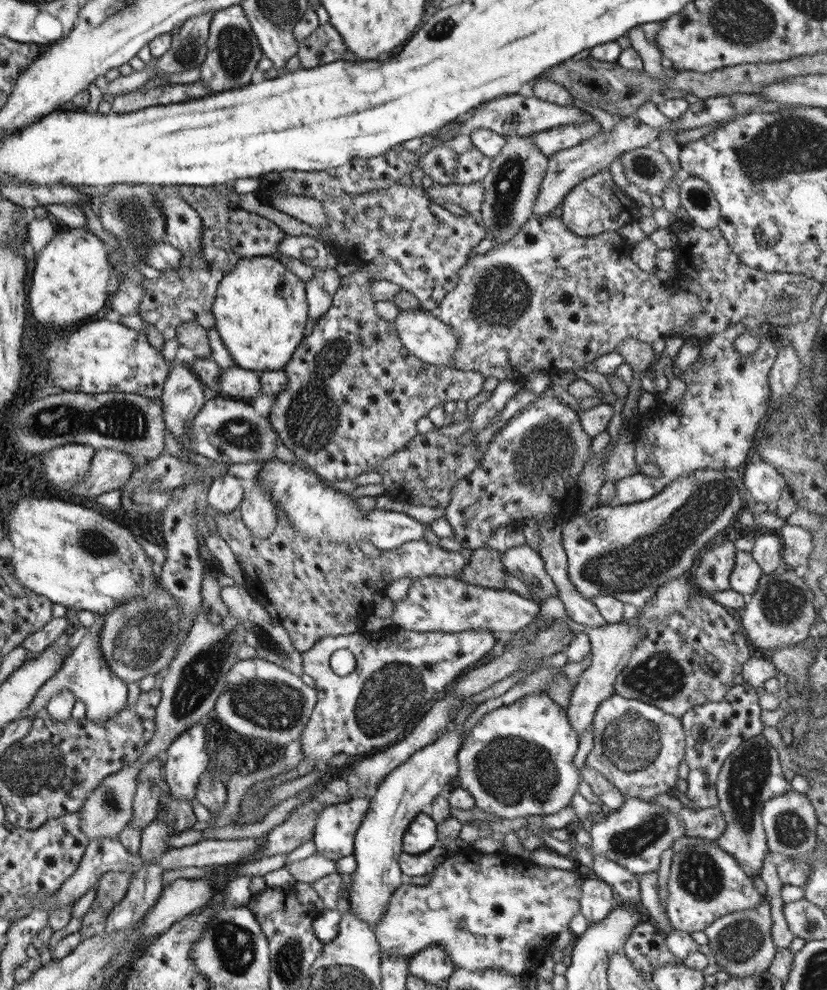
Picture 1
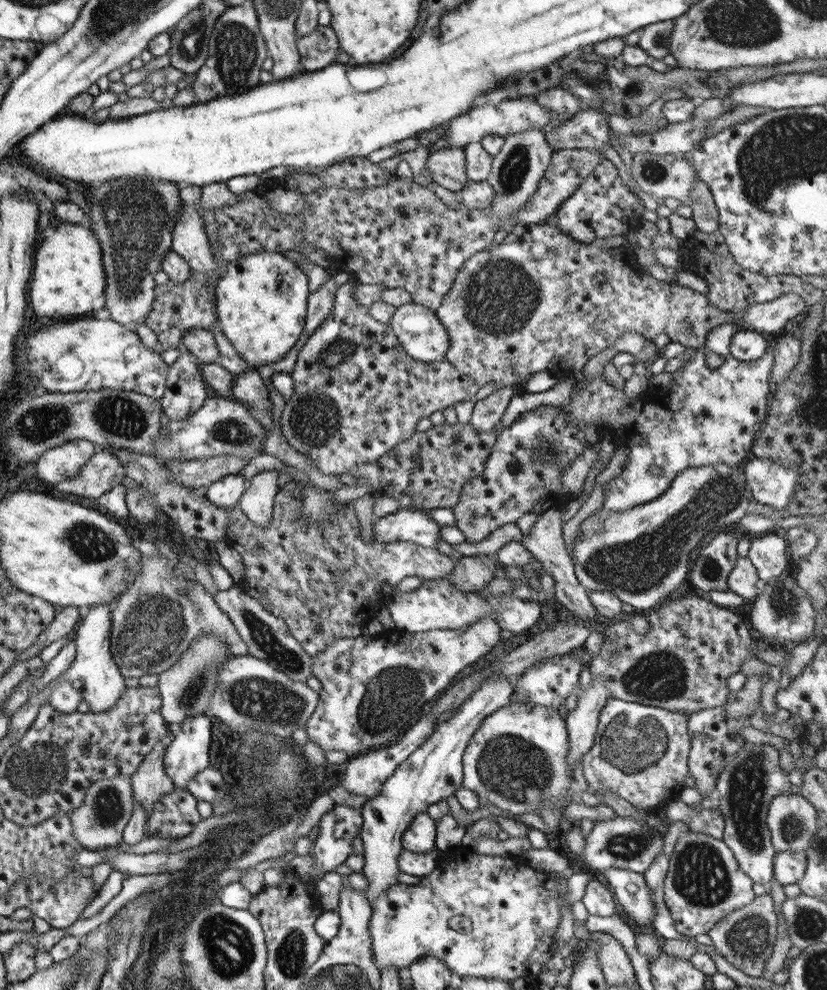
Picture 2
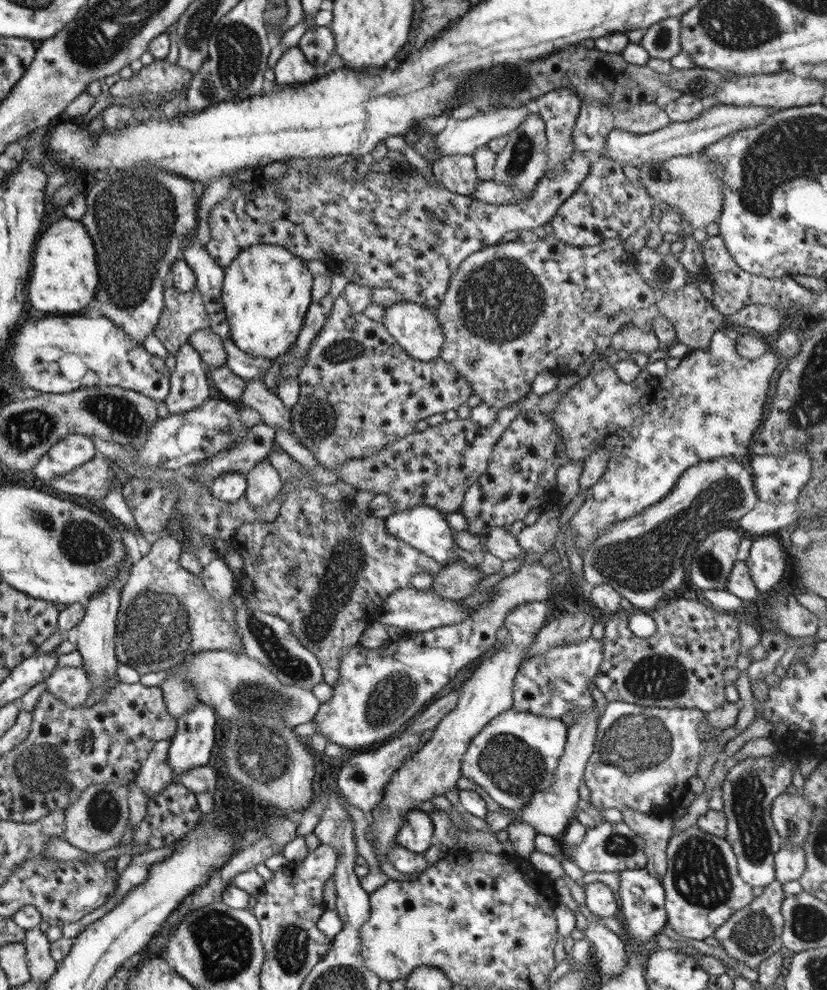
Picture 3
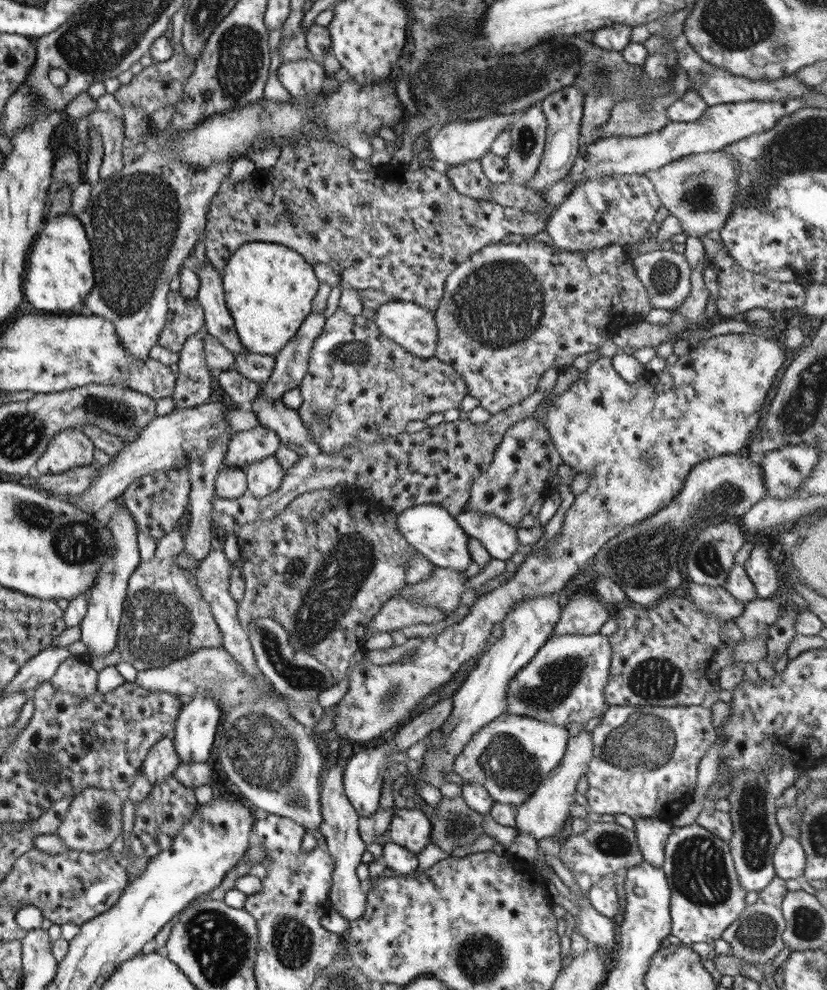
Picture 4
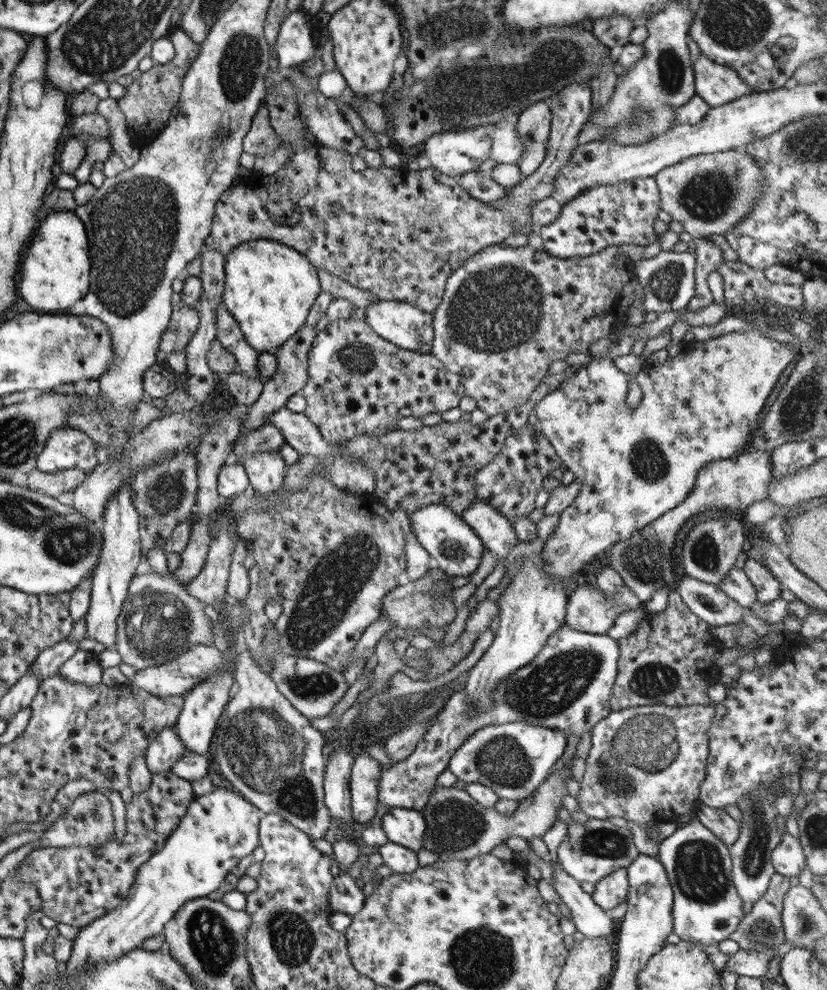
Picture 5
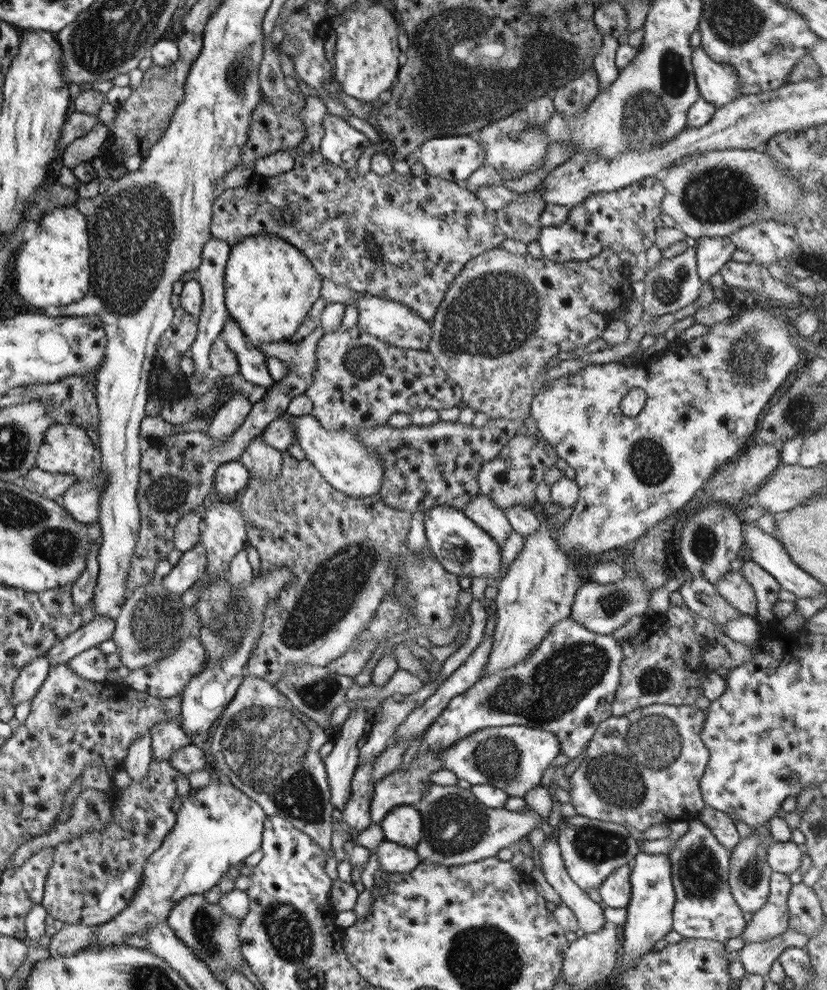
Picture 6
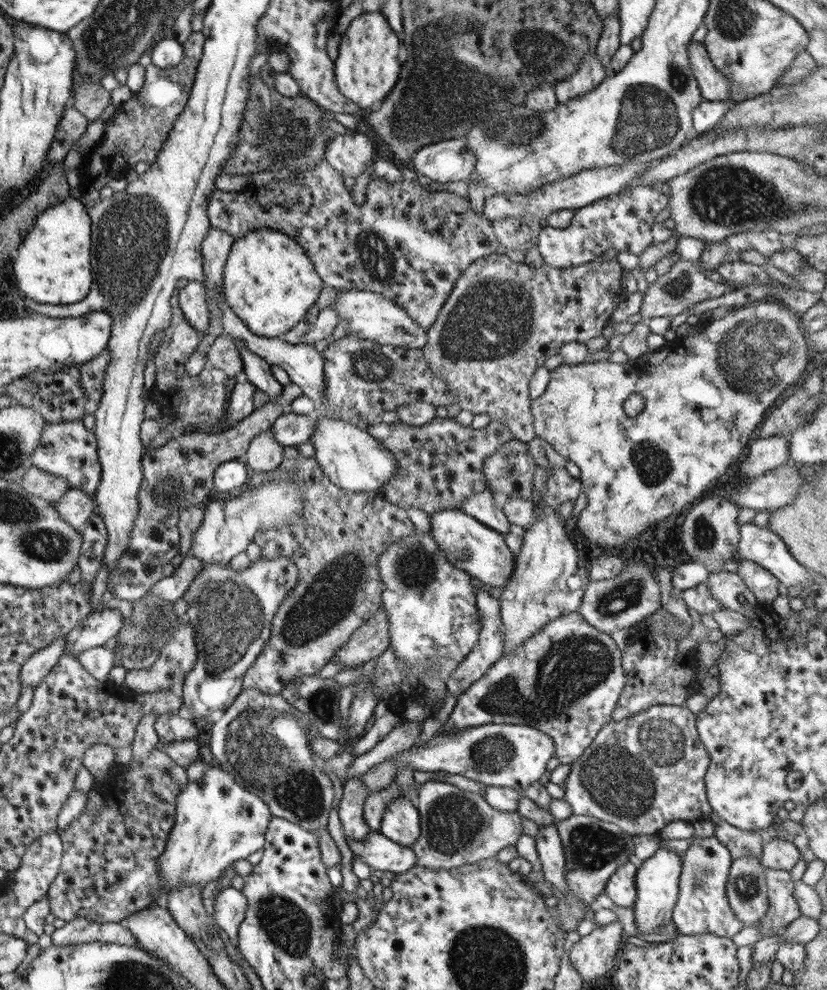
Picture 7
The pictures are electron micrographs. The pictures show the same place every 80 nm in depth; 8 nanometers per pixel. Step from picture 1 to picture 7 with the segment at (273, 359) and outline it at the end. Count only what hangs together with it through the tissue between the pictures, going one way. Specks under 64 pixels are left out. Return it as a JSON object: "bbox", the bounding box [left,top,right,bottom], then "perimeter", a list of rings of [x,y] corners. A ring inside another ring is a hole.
{"bbox":[222,228,323,338],"perimeter":[[[259,228],[233,241],[222,270],[222,295],[235,316],[257,336],[281,338],[314,304],[323,282],[311,260],[290,236]]]}

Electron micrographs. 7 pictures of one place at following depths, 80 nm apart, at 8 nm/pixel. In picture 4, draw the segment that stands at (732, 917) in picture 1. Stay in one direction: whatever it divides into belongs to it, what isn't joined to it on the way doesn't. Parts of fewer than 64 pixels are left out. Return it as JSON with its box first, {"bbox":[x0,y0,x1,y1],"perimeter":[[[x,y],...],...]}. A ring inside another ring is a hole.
{"bbox":[720,876,787,967],"perimeter":[[[775,876],[769,885],[757,893],[756,901],[746,905],[740,915],[723,930],[720,939],[729,943],[732,956],[745,959],[760,967],[770,962],[771,958],[783,949],[781,934],[784,932],[784,918],[780,902],[787,892],[784,881]]]}

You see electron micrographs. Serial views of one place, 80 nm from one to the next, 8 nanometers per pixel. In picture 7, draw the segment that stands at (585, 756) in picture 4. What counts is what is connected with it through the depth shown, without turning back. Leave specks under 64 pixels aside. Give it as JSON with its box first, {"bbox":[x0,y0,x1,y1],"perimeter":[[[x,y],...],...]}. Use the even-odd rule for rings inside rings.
{"bbox":[410,781,521,869],"perimeter":[[[427,781],[417,786],[420,833],[410,846],[417,866],[450,869],[491,859],[499,850],[511,846],[521,836],[520,815],[491,808],[482,796],[461,791],[443,781]]]}

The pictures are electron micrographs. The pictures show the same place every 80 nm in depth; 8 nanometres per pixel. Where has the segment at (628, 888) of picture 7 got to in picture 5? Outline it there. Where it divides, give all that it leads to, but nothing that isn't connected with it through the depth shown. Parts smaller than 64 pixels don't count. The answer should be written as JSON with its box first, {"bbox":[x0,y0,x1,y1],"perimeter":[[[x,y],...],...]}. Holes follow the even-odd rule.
{"bbox":[590,868,627,912],"perimeter":[[[618,868],[594,884],[590,897],[599,908],[608,912],[626,900],[627,887],[626,868]]]}

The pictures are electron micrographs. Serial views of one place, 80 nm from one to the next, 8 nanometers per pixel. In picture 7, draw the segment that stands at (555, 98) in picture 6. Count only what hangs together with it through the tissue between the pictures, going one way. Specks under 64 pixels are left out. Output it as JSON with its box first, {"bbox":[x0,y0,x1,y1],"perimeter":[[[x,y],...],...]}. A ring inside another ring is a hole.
{"bbox":[552,50,606,104],"perimeter":[[[593,50],[582,58],[576,71],[570,77],[553,84],[552,89],[559,104],[576,96],[583,96],[584,92],[595,88],[606,77],[606,72],[598,58]]]}

